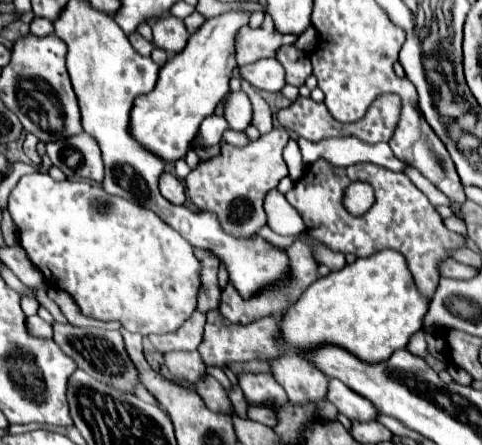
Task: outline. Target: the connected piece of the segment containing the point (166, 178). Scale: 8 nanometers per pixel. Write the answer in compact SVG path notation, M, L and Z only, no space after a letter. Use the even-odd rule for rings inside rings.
M163 173L159 177L159 191L165 199L169 199L173 205L183 205L185 203L185 187L183 183L171 175L171 173Z

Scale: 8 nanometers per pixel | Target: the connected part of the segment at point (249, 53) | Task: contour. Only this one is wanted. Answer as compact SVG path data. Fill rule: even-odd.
M265 13L265 21L259 29L249 29L247 25L237 31L237 65L249 65L259 57L275 57L275 51L285 43L295 43L293 35L279 35L271 23L271 17Z

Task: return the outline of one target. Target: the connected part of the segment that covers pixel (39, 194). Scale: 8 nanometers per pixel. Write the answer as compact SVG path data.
M37 171L19 179L9 195L9 213L29 259L51 287L63 289L75 299L83 315L99 321L119 321L131 333L151 335L177 331L197 309L201 261L193 255L193 247L153 211L109 195L103 187L73 181L59 183Z

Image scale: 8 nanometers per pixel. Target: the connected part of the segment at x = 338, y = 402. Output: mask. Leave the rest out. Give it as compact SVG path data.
M329 379L327 399L337 407L339 413L347 415L353 421L377 421L377 415L379 415L377 407L373 403L367 403L367 399L351 391L339 379Z

